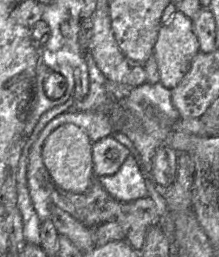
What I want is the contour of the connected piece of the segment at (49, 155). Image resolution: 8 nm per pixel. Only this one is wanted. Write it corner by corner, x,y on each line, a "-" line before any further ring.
66,124
52,132
46,139
42,151
42,160
51,181
66,192
84,194
94,177
91,148
92,142
88,135
76,125

